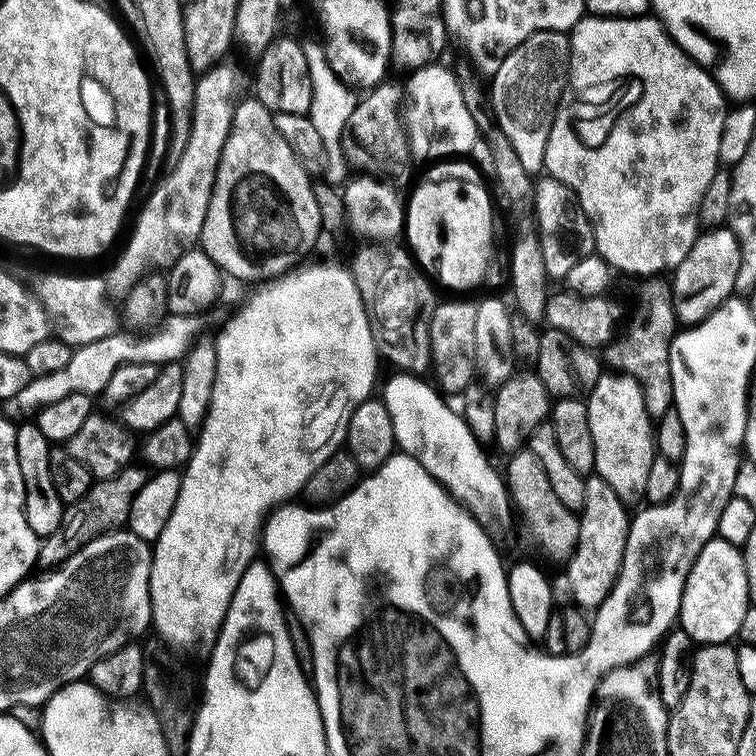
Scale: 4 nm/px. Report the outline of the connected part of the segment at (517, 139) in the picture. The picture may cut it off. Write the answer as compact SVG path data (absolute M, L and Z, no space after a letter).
M563 32L530 34L530 38L519 44L490 78L490 111L502 134L510 138L510 146L514 146L522 167L533 174L545 171L547 138L556 116L556 106L562 99L560 91L568 84L568 42L569 37Z

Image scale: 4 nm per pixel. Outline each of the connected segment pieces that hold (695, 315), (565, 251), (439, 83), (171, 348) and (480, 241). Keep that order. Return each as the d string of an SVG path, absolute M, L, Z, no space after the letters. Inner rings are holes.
M727 226L713 227L704 233L697 235L686 258L682 258L682 262L674 268L676 277L672 280L670 303L676 311L677 321L684 326L701 324L719 304L726 303L737 291L740 247L736 235Z
M540 179L534 184L534 228L540 237L545 270L549 277L566 278L582 258L596 252L596 229L588 215L578 207L571 188L560 180Z
M439 63L425 64L411 73L408 84L403 85L402 128L406 133L411 159L440 160L443 156L468 154L478 137L476 123L468 109L469 101L464 100L464 92L456 81L456 76L448 68L439 68Z
M218 302L211 306L207 312L198 312L194 315L173 313L167 319L167 322L169 322L164 330L152 336L150 336L151 334L134 335L119 330L120 332L116 334L101 335L88 344L79 345L73 351L70 362L62 370L33 377L31 382L7 403L7 415L16 420L33 417L44 406L50 405L52 402L58 402L59 398L64 398L66 394L72 392L86 391L91 396L97 395L104 390L106 382L110 380L110 375L120 364L154 364L162 366L181 359L189 351L195 339L194 334L198 334L209 327L222 328L230 322L234 314L234 308L224 303Z
M432 180L418 185L406 200L406 236L407 232L406 244L416 263L437 285L472 288L483 282L492 260L492 200L478 181Z

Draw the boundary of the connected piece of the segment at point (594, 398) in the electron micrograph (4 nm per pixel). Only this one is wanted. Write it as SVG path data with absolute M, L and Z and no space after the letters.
M604 374L586 397L590 434L594 434L595 475L601 476L625 505L644 500L646 477L654 459L654 420L648 415L640 383L633 376Z

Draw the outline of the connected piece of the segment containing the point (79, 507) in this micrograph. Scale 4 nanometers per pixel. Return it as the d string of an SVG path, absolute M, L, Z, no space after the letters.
M136 467L124 468L110 479L96 480L82 499L65 507L60 528L41 541L37 560L37 567L41 571L48 572L58 568L96 536L119 529L127 523L129 506L132 505L137 490L145 484L148 477L146 472L143 473Z

